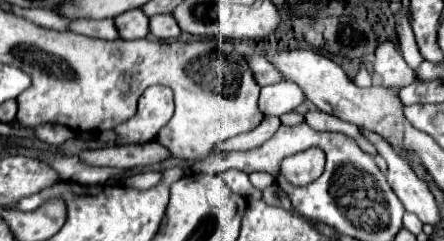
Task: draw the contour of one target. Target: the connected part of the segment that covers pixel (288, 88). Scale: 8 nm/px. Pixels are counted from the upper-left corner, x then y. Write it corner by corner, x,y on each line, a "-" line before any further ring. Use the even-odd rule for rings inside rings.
280,81
260,91
260,111
264,115
284,115
304,103
304,93
292,81

